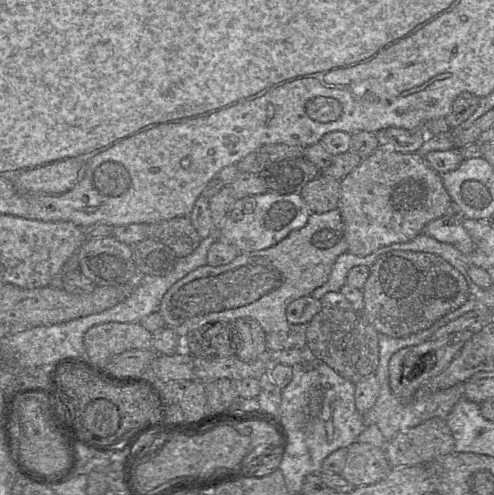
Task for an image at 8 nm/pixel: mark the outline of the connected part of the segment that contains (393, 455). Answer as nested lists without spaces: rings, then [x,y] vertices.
[[[433,417],[397,434],[384,451],[392,468],[425,464],[454,452],[454,438],[446,419]]]

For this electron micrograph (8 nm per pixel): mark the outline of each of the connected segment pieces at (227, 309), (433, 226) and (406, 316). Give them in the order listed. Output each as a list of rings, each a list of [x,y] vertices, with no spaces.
[[[338,208],[324,213],[311,213],[304,227],[291,232],[272,247],[240,253],[226,265],[213,267],[206,264],[193,270],[166,292],[159,313],[166,327],[174,330],[181,338],[206,323],[234,323],[240,318],[256,320],[266,333],[289,332],[290,324],[286,317],[288,305],[303,296],[311,295],[322,286],[328,280],[336,259],[347,251],[343,221]]]
[[[447,215],[429,222],[423,233],[440,242],[453,245],[464,255],[470,255],[475,249],[475,245],[462,221],[455,220]]]
[[[391,250],[382,254],[370,266],[369,277],[362,289],[362,313],[379,334],[403,338],[431,327],[448,313],[461,307],[469,298],[464,276],[442,257],[428,252]]]

